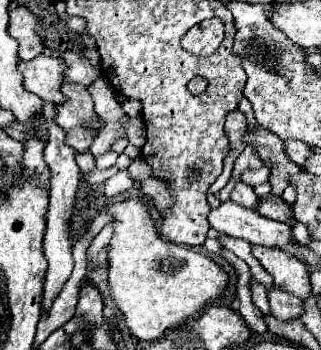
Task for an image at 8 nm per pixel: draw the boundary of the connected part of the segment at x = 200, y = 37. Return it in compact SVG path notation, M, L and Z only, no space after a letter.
M219 18L203 20L195 24L187 34L181 38L181 46L195 54L195 56L211 56L223 40L223 22Z

